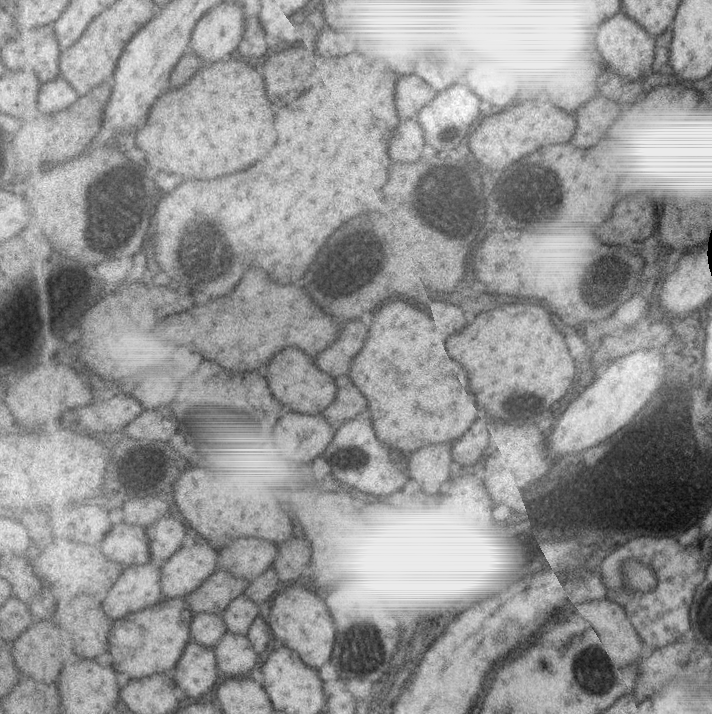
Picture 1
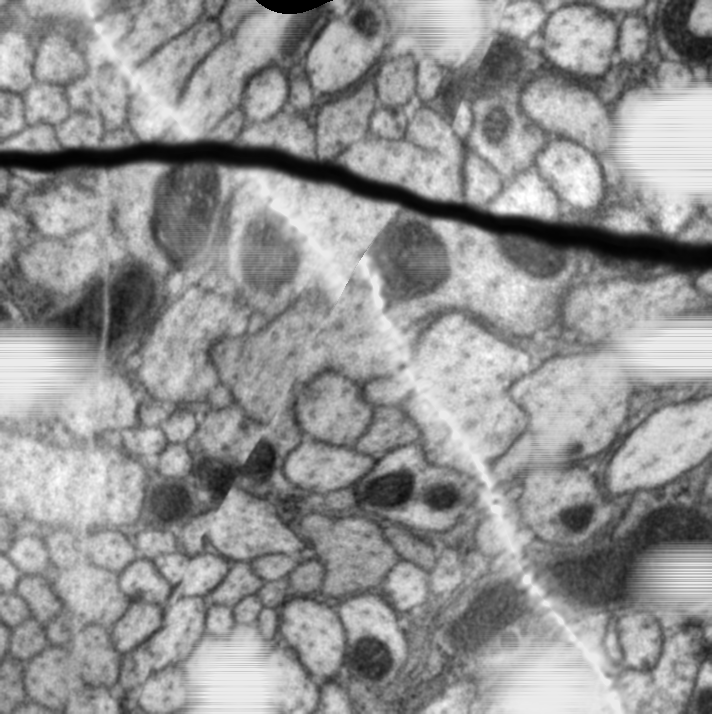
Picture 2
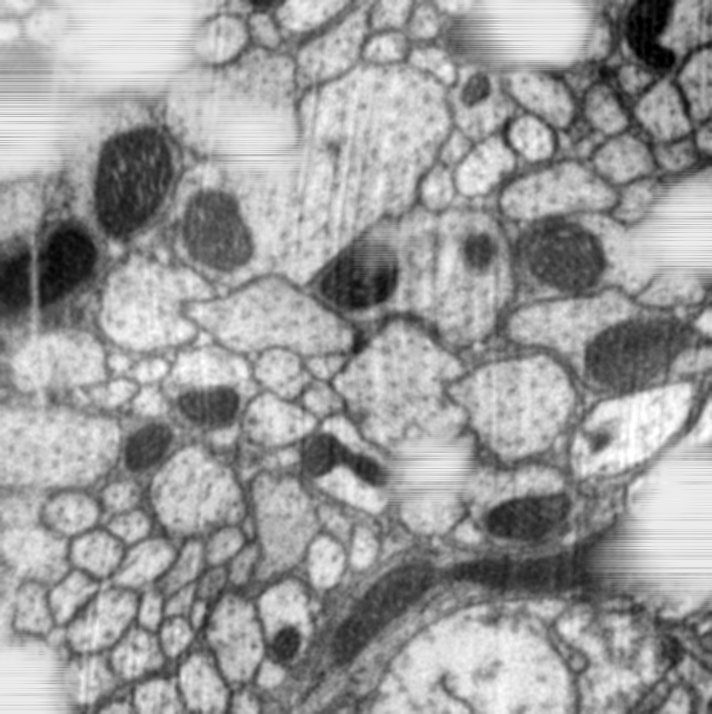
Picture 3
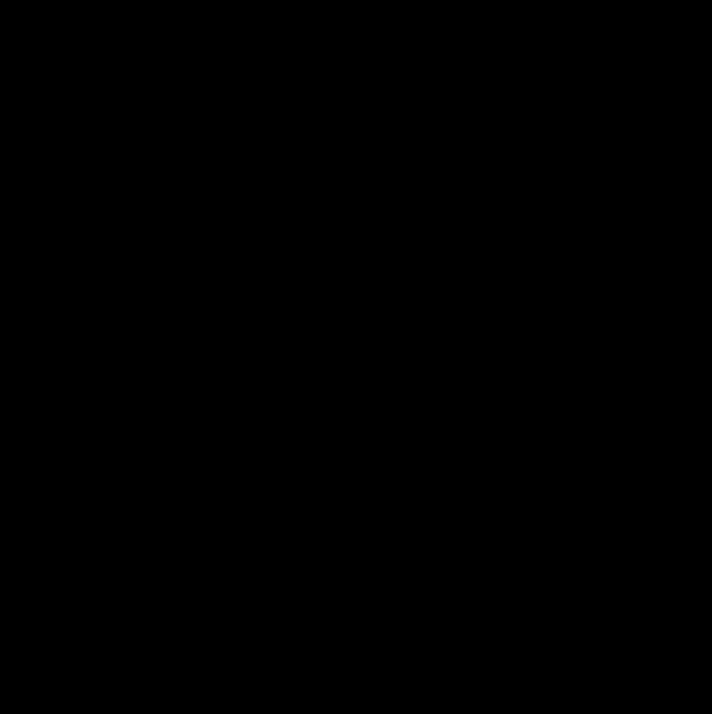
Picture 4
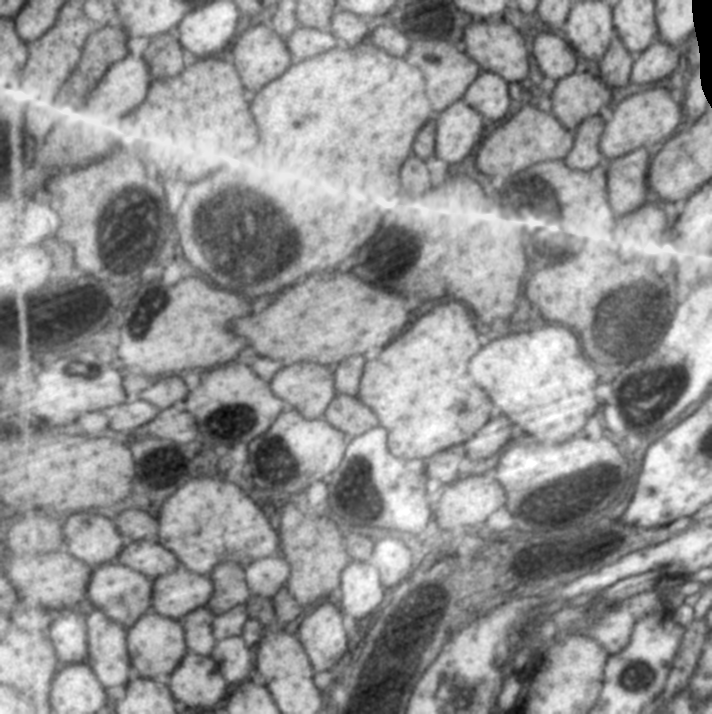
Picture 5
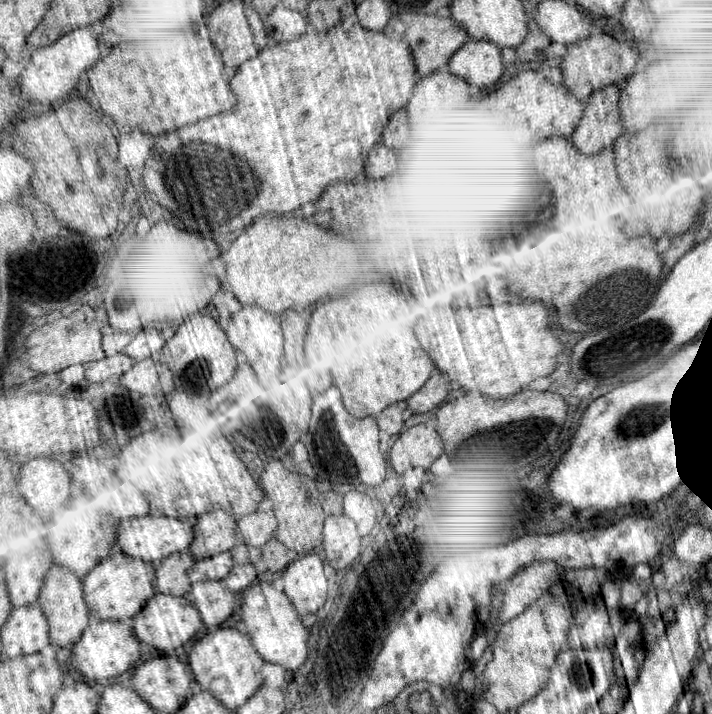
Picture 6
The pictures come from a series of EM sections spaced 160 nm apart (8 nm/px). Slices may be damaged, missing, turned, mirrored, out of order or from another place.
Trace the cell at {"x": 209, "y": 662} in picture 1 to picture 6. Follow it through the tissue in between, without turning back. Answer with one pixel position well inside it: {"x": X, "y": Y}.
{"x": 170, "y": 622}

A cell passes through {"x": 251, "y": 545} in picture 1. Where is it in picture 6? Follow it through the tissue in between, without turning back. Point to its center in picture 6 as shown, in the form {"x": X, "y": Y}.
{"x": 255, "y": 530}

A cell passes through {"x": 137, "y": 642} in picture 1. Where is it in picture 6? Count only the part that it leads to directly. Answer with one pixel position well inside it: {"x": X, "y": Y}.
{"x": 116, "y": 591}

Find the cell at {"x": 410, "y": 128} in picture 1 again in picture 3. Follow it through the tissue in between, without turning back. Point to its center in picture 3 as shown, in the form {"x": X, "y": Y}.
{"x": 438, "y": 189}

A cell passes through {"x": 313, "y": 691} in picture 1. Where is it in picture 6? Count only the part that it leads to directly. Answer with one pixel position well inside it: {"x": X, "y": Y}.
{"x": 227, "y": 665}

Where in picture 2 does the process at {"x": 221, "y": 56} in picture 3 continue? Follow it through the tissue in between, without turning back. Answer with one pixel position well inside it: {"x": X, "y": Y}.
{"x": 264, "y": 98}

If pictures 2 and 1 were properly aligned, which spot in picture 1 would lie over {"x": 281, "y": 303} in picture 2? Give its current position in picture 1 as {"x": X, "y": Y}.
{"x": 241, "y": 277}

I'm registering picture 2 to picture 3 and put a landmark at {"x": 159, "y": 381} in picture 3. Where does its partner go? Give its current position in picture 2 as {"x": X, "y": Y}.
{"x": 192, "y": 441}

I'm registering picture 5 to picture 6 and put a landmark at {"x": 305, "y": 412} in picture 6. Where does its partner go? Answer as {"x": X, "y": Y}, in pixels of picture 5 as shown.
{"x": 343, "y": 455}

